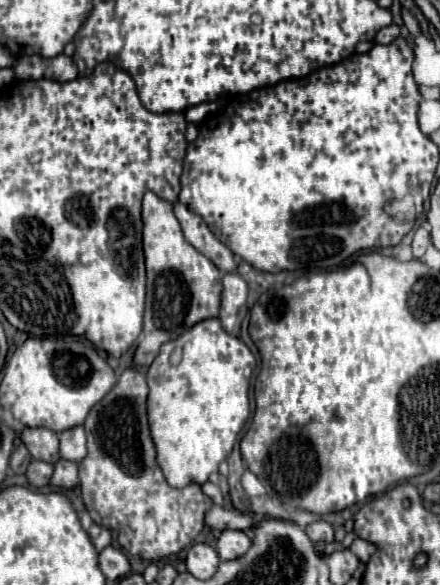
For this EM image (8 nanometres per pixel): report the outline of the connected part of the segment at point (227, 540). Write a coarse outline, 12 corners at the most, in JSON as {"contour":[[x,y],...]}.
{"contour":[[225,529],[217,539],[221,561],[241,557],[249,549],[243,531]]}

